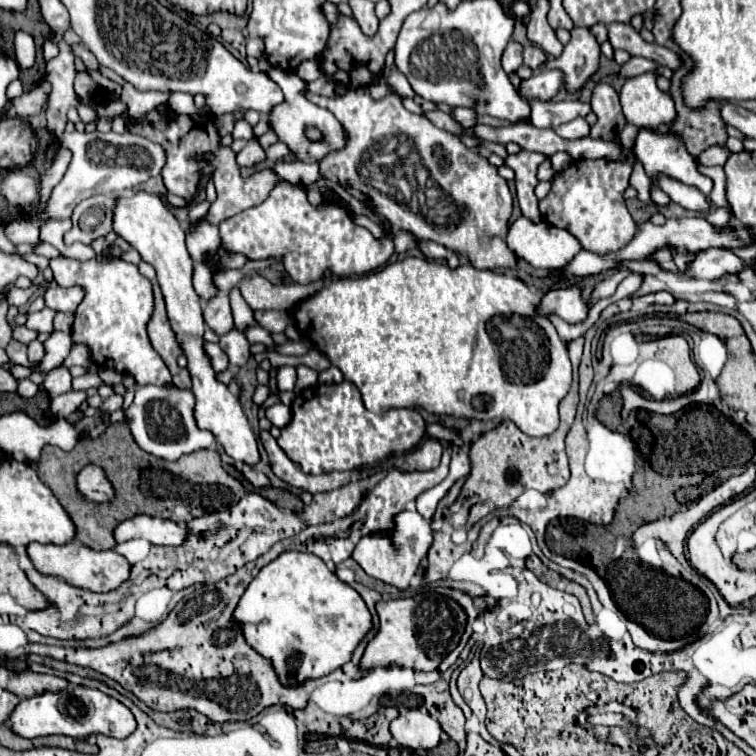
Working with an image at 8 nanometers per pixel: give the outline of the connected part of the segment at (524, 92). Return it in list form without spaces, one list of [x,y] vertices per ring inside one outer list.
[[[541,71],[533,73],[529,79],[521,79],[519,83],[519,95],[525,101],[549,101],[551,97],[557,95],[557,91],[563,87],[563,75],[559,71]]]

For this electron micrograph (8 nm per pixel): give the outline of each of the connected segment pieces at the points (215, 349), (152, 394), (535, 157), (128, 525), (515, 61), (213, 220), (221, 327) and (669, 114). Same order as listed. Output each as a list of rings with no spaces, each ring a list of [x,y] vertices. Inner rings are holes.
[[[205,343],[205,351],[211,357],[211,363],[213,363],[213,367],[215,367],[217,373],[223,371],[223,369],[227,369],[229,359],[227,359],[227,355],[223,353],[223,349],[217,343]]]
[[[143,385],[137,387],[135,399],[131,407],[125,411],[125,417],[135,441],[143,451],[167,461],[175,461],[193,451],[213,447],[215,443],[215,437],[207,437],[207,431],[201,431],[195,425],[195,419],[191,415],[193,405],[195,405],[195,397],[189,389]]]
[[[519,151],[517,155],[507,155],[505,165],[515,171],[515,185],[517,185],[517,199],[521,205],[521,211],[531,221],[541,221],[541,213],[537,209],[537,197],[533,193],[537,185],[537,167],[543,163],[545,155],[531,153],[531,151]]]
[[[137,515],[133,519],[127,519],[119,523],[115,529],[115,539],[117,543],[143,537],[151,541],[153,545],[179,545],[185,539],[185,527],[177,525],[175,521],[169,519],[159,519],[159,517],[149,517],[149,515]]]
[[[509,41],[503,51],[503,69],[507,73],[513,73],[521,65],[523,65],[523,47],[517,41]]]
[[[219,147],[219,151],[215,153],[213,165],[215,165],[213,181],[215,181],[215,187],[217,187],[217,199],[215,199],[215,203],[211,203],[209,213],[205,215],[205,221],[211,223],[211,225],[219,225],[223,219],[229,219],[231,215],[237,215],[239,211],[245,211],[245,209],[253,207],[253,205],[263,203],[263,199],[267,199],[267,195],[273,191],[273,187],[283,181],[271,167],[259,169],[253,175],[249,175],[247,179],[243,179],[239,175],[239,167],[235,163],[235,155],[231,153],[229,147]]]
[[[217,295],[203,305],[205,323],[221,337],[233,329],[233,317],[229,307],[229,295]]]
[[[649,71],[625,81],[619,97],[627,123],[657,129],[659,125],[675,119],[673,99],[659,91],[657,77],[657,71]]]

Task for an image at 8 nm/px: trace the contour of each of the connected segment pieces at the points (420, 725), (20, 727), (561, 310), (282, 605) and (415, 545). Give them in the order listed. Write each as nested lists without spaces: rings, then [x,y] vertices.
[[[424,706],[409,709],[391,721],[391,735],[409,749],[433,749],[441,741],[441,725]]]
[[[69,685],[59,693],[43,693],[29,699],[21,699],[11,711],[9,721],[11,731],[25,739],[45,735],[67,735],[73,739],[87,739],[93,733],[125,739],[135,729],[135,717],[123,703],[101,693],[99,689],[89,689],[81,685]]]
[[[567,283],[553,287],[543,293],[539,305],[535,307],[537,315],[559,315],[567,323],[581,323],[589,313],[587,301],[581,297],[581,287],[577,283]]]
[[[285,551],[275,561],[265,565],[241,595],[235,611],[235,621],[241,627],[245,641],[263,657],[273,661],[273,667],[283,685],[299,685],[305,679],[323,677],[351,659],[353,649],[371,629],[371,615],[361,595],[347,583],[339,581],[335,573],[311,553]]]
[[[401,511],[393,517],[391,531],[375,531],[365,535],[353,551],[353,559],[363,567],[363,571],[383,583],[397,589],[407,589],[411,577],[415,575],[419,563],[427,555],[433,541],[433,531],[429,521],[425,521],[417,511]]]

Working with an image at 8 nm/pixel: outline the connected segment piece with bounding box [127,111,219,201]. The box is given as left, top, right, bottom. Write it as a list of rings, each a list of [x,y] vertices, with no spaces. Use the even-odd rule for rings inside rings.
[[[151,111],[147,115],[147,121],[141,121],[141,123],[133,125],[127,119],[127,127],[131,133],[139,133],[139,135],[163,145],[163,149],[167,151],[167,163],[161,173],[163,183],[169,193],[181,195],[187,201],[191,201],[199,189],[199,181],[201,181],[199,171],[205,165],[203,161],[195,161],[193,155],[213,153],[219,147],[219,135],[217,135],[213,117],[209,117],[209,115],[177,115],[177,113],[171,113],[169,117],[161,117],[157,111]]]

